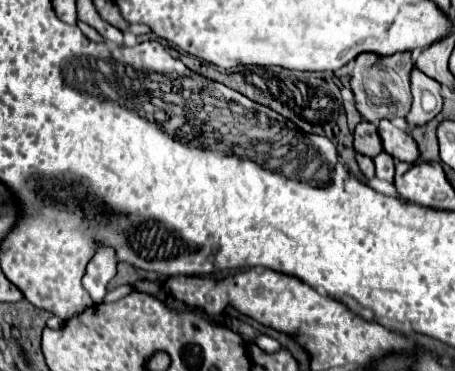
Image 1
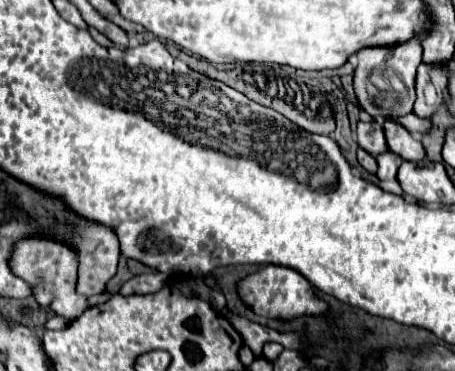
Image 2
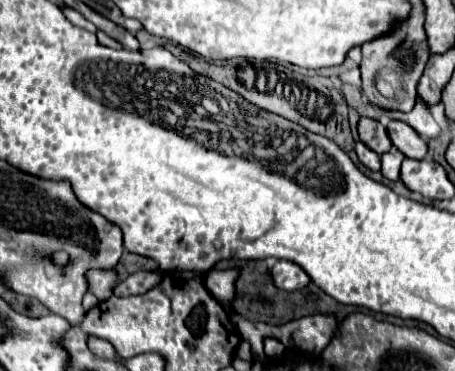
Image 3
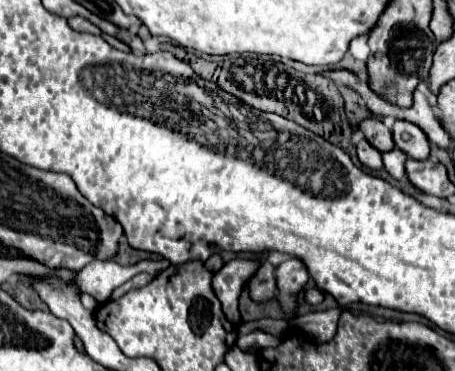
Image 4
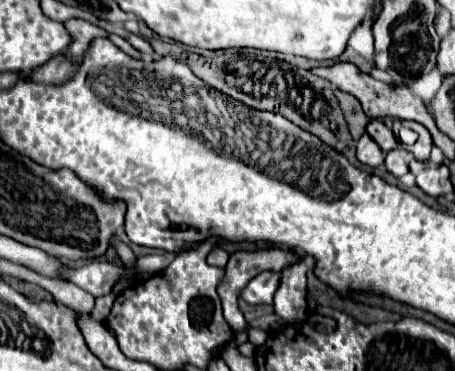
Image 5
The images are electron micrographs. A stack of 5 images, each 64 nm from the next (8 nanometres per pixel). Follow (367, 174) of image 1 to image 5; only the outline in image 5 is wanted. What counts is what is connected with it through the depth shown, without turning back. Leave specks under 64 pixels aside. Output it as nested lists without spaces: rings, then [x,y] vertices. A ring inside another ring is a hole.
[[[362,134],[362,138],[358,140],[356,156],[362,164],[372,166],[372,168],[378,168],[378,166],[384,164],[384,152],[380,150],[380,146],[368,134]]]

